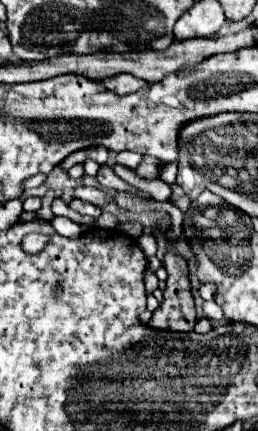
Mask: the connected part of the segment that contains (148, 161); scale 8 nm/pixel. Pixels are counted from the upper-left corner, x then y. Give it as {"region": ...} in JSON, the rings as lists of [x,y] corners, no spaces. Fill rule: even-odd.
{"region":[[[144,157],[144,161],[138,165],[136,173],[144,179],[156,179],[158,177],[158,165],[160,161],[154,159],[154,157]]]}

